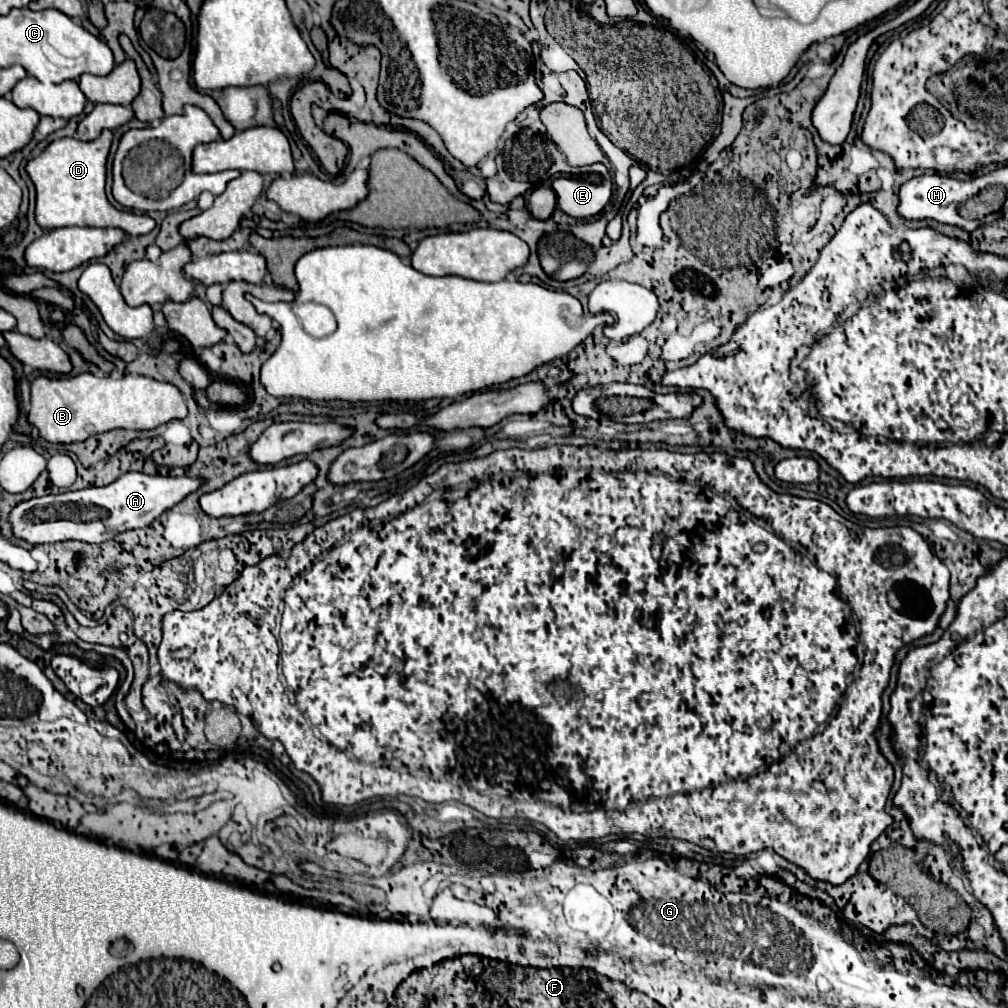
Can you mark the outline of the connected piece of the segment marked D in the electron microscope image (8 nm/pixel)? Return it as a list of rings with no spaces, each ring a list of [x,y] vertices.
[[[108,129],[102,131],[102,135],[98,139],[88,141],[88,143],[64,137],[64,139],[52,141],[36,159],[32,159],[26,165],[26,171],[36,185],[36,221],[42,229],[58,229],[72,227],[72,225],[96,228],[114,227],[122,229],[126,235],[146,235],[156,227],[156,221],[152,217],[148,217],[146,213],[138,215],[132,211],[118,211],[106,199],[104,185],[106,185],[106,159],[110,153],[110,145],[112,145],[112,131],[108,131]]]

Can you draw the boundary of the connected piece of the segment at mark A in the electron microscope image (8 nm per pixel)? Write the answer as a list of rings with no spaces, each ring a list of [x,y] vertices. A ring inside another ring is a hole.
[[[126,473],[106,487],[86,487],[82,491],[68,491],[60,495],[46,495],[24,501],[12,509],[10,523],[16,537],[22,537],[34,545],[58,541],[104,543],[118,533],[148,527],[160,513],[180,503],[202,483],[204,479],[186,475],[160,477],[146,473]]]

